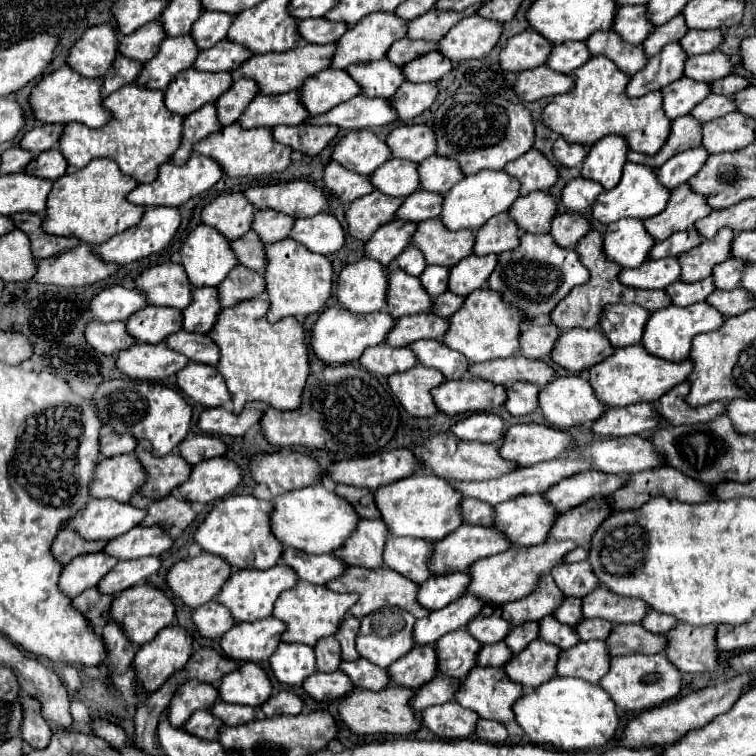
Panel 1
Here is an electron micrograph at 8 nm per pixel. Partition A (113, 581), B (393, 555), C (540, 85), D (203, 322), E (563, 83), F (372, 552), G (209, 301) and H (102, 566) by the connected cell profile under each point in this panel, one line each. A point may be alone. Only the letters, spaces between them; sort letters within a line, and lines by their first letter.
A
B
C E
D G
F
H

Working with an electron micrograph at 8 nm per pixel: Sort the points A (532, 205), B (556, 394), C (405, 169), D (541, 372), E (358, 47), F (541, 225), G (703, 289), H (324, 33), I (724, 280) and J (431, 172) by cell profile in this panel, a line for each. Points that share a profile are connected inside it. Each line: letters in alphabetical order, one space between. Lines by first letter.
A F
B
C
D
E
G
H
I
J

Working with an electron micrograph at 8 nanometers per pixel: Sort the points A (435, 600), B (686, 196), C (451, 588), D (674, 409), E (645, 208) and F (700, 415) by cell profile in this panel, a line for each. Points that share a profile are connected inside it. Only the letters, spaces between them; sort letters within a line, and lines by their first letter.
A C
B
D F
E

